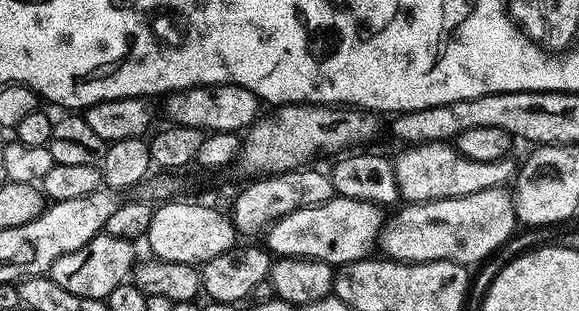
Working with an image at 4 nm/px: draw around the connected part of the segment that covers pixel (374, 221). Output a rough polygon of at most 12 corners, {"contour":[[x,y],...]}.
{"contour":[[332,196],[271,226],[267,248],[333,267],[362,261],[385,210]]}

